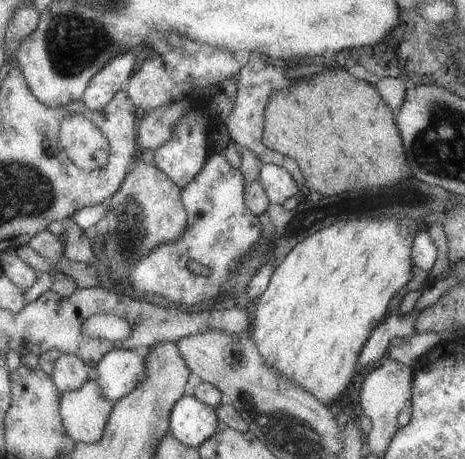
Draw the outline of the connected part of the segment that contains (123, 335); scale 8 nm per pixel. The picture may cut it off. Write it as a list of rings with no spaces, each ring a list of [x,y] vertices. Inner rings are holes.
[[[104,312],[86,318],[80,330],[86,338],[101,338],[109,341],[126,340],[131,331],[124,318],[116,314],[104,314]]]

